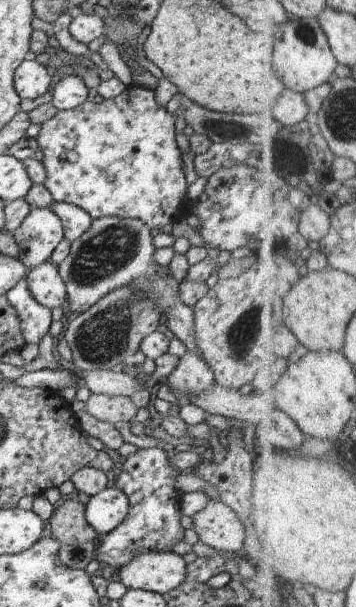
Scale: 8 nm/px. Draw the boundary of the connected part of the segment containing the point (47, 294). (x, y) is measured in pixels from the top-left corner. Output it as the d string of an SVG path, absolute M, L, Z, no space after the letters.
M50 259L30 268L25 277L28 287L40 305L48 309L62 307L67 298L57 265Z

